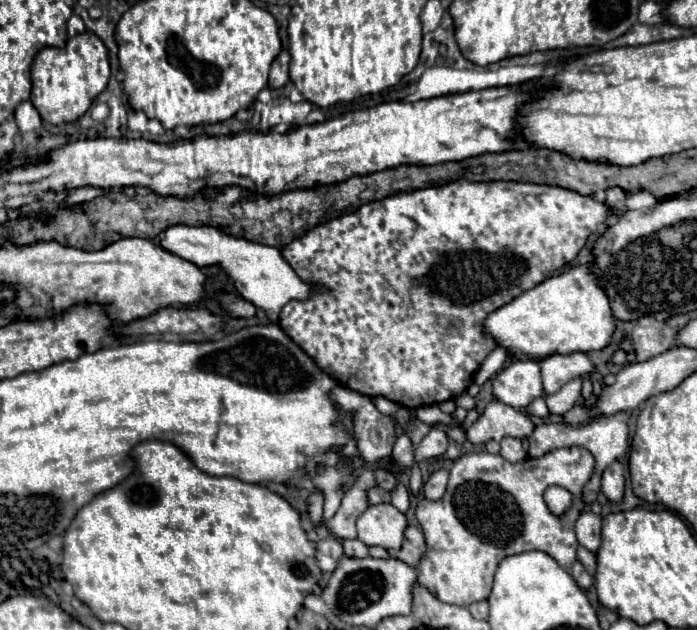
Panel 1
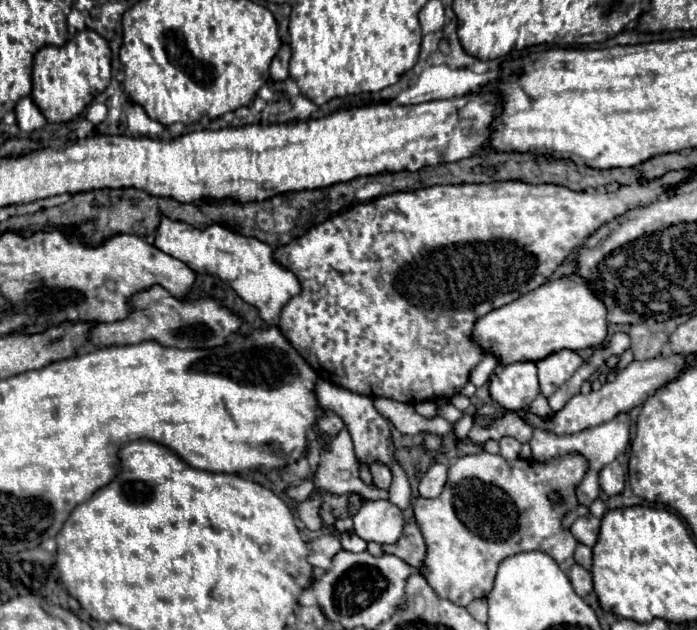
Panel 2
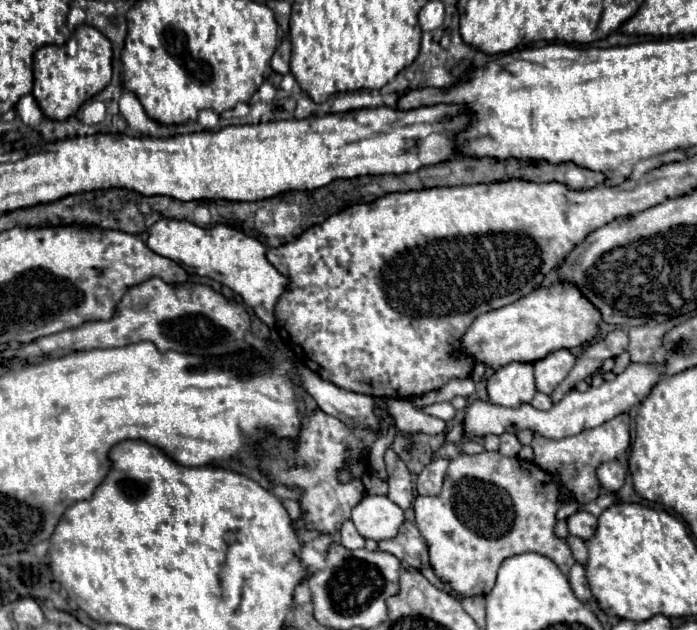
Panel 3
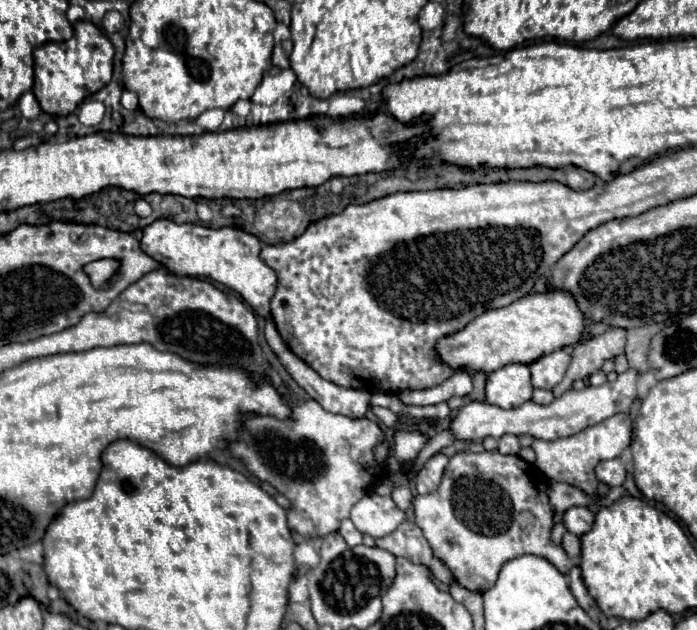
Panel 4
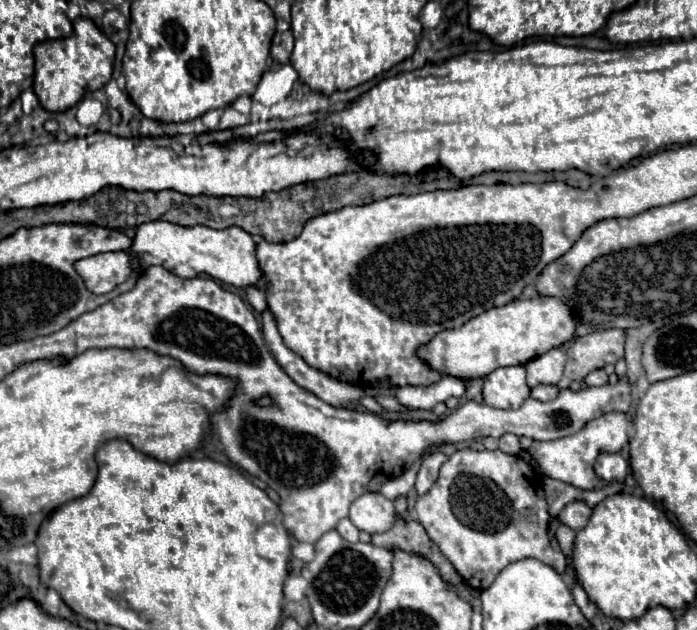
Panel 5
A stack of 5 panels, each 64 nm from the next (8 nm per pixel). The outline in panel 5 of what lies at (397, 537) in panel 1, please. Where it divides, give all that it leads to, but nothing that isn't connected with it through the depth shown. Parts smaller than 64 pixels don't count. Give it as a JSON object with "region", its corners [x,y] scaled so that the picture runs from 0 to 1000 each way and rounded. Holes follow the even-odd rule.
{"region":[[[528,781],[505,797],[499,822],[514,841],[522,841],[528,848],[545,848],[562,838],[568,825],[582,822],[582,816],[571,816],[565,797],[551,790],[548,784]]]}

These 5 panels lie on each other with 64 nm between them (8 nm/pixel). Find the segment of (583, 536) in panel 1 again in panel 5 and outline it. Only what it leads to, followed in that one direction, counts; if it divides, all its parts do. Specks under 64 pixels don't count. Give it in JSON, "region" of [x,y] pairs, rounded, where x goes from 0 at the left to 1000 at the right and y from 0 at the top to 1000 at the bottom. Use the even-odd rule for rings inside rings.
{"region":[[[821,797],[821,800],[815,800],[815,803],[803,813],[801,825],[803,825],[806,832],[815,832],[815,838],[821,838],[821,841],[829,844],[829,841],[835,841],[835,838],[844,832],[846,816],[849,816],[849,806],[846,806],[846,803],[841,803],[838,797]]]}

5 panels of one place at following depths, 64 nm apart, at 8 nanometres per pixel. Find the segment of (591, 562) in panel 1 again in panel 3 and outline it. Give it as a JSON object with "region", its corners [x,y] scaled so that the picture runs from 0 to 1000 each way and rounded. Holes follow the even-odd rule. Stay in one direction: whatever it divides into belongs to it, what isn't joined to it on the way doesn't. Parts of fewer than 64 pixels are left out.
{"region":[[[815,851],[815,863],[818,863],[818,870],[821,870],[824,889],[826,889],[829,895],[838,898],[841,889],[844,889],[844,870],[841,870],[841,860],[832,857],[832,854],[826,854],[826,851]]]}

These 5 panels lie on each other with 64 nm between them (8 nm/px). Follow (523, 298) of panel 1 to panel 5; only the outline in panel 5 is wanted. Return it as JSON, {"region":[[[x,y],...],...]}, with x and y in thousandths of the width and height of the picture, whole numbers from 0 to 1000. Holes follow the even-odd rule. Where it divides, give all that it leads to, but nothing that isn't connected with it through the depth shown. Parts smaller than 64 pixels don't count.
{"region":[[[766,470],[758,476],[735,476],[726,486],[692,495],[660,521],[626,530],[614,546],[603,549],[600,565],[617,584],[640,597],[657,597],[666,603],[694,600],[717,581],[755,578],[758,571],[824,540],[826,514],[826,498],[803,473]]]}

